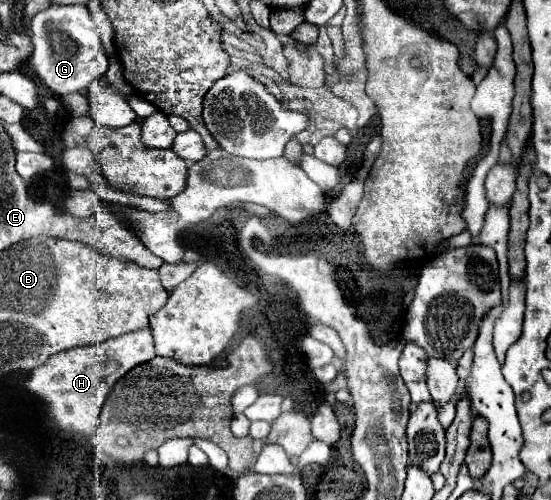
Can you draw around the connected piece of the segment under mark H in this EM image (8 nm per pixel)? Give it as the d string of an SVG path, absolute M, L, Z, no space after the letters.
M146 326L142 330L124 334L120 338L104 340L94 346L86 348L82 346L76 350L68 350L64 354L54 354L44 366L38 366L36 370L30 372L24 386L46 402L48 416L52 424L56 424L56 428L92 436L98 428L100 408L110 388L116 384L116 380L122 378L136 364L148 362L154 356L156 348L154 348L152 328Z

